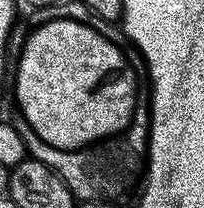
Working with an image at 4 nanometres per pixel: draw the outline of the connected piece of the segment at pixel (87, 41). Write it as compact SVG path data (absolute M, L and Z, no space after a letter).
M52 20L34 31L28 40L28 56L24 56L19 60L16 70L16 100L27 124L33 130L32 134L36 138L50 139L50 142L61 146L67 151L80 148L80 146L92 142L93 139L104 138L104 136L108 136L108 134L122 128L124 123L127 122L128 116L132 115L132 105L138 100L137 95L134 94L135 90L136 76L121 50L94 29L74 20Z

